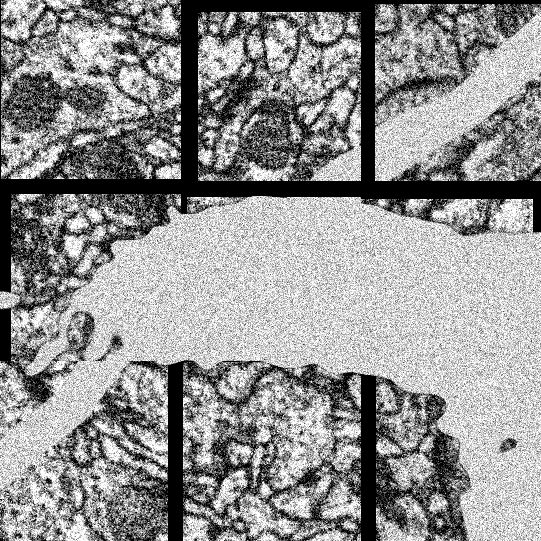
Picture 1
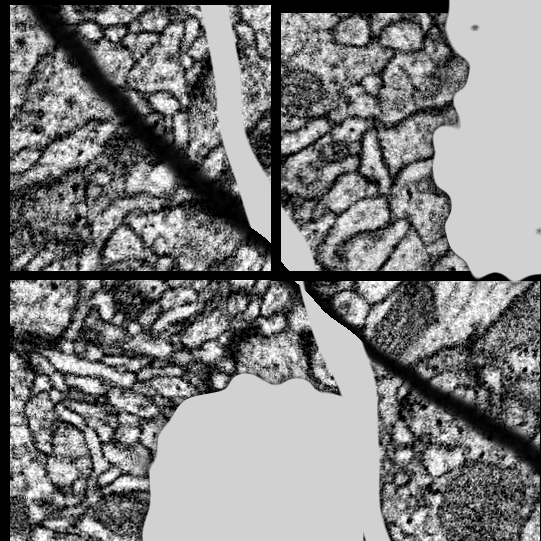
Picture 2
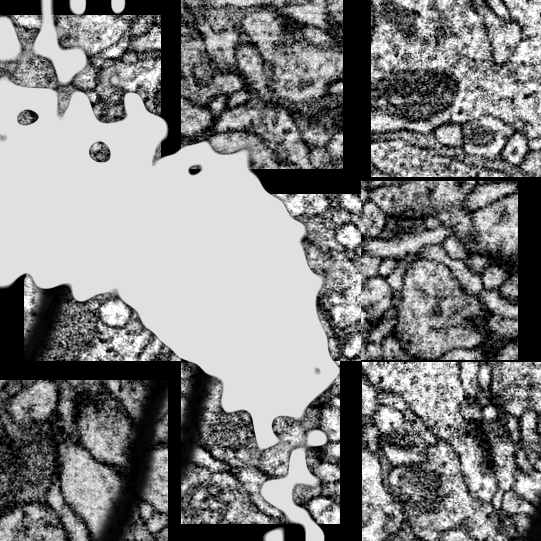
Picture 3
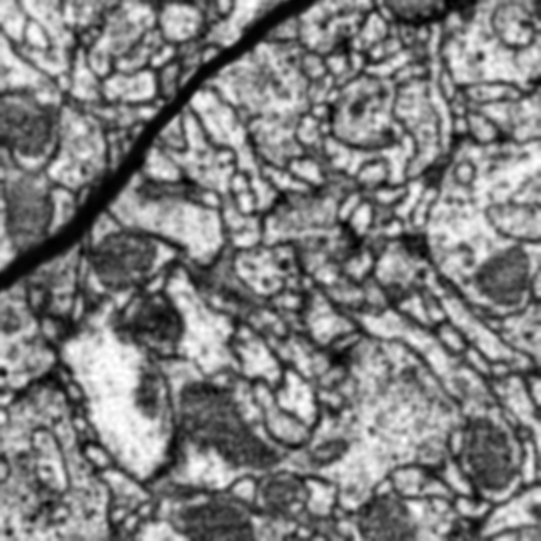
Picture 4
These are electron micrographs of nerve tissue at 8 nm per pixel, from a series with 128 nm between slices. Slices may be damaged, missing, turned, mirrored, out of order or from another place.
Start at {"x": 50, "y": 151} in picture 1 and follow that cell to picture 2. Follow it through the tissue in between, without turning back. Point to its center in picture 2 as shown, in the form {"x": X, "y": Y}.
{"x": 24, "y": 159}

